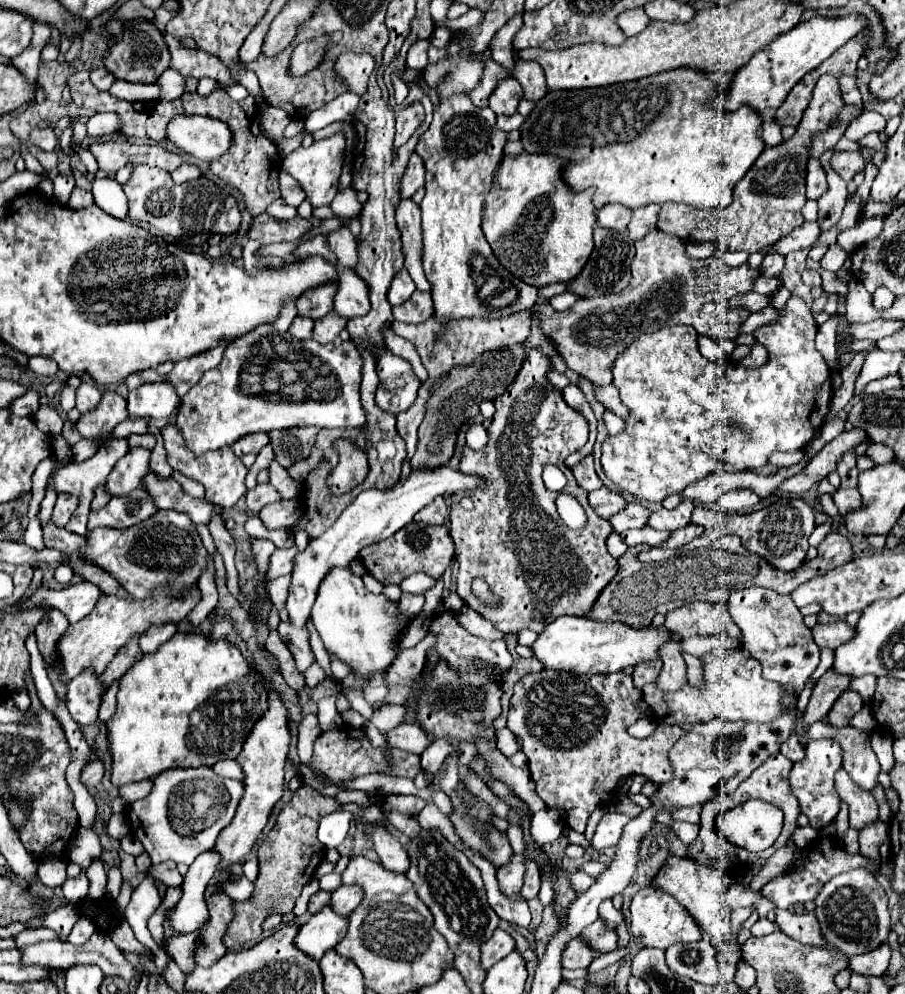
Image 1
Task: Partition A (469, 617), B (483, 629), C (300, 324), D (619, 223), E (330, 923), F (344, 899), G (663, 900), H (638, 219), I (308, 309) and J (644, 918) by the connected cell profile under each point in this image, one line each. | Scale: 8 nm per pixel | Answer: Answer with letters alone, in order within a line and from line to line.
A B
C
D
E
F
G J
H
I

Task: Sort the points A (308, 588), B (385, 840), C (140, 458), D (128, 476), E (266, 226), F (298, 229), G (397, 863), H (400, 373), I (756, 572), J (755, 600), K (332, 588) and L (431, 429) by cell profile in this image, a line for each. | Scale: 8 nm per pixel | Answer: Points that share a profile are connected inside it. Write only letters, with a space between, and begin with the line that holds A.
A
B G
C D
E F
H
I
J
K
L

